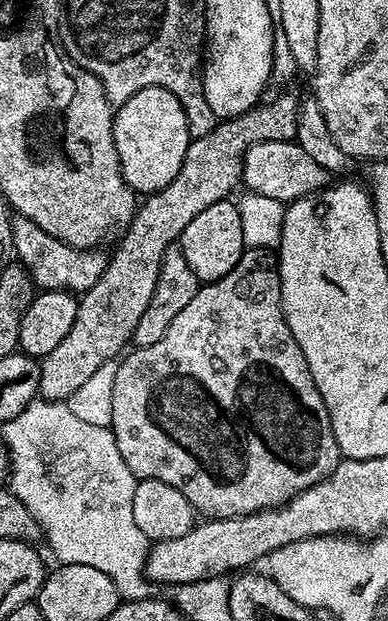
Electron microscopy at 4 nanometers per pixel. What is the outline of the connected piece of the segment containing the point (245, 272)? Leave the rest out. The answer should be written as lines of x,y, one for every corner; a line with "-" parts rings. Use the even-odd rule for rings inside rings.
263,248
246,250
239,262
235,262
235,266
227,274
223,274
223,278
210,280
198,287
195,298
191,298
191,302
187,302
187,306
179,310
179,315
173,319
171,326
167,326
167,334
163,334
159,342
134,349
133,353
130,351
117,364
115,390
111,390
111,418
108,423
123,462
127,462
131,474
137,480
167,482
167,486
175,486
175,490
179,490
179,494
183,494
187,502
191,502
194,510
200,515
202,512
202,517
226,520
265,512
268,508
280,508
301,492
326,480
337,469
342,459
341,447
333,433
323,394
319,394
319,386
315,386
315,378
311,378
307,358
303,358
303,350
299,342
295,342
291,326
287,326
287,318
281,305
281,269
278,257
272,251

